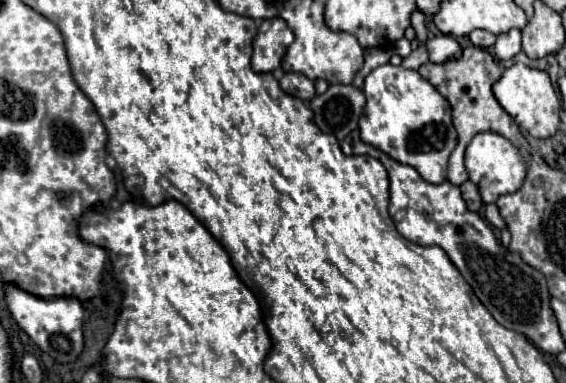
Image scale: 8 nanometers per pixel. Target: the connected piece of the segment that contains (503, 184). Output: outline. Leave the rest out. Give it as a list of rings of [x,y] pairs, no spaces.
[[[482,132],[472,138],[472,142],[466,148],[466,170],[470,174],[470,180],[478,186],[484,204],[492,204],[500,196],[520,190],[526,178],[526,166],[518,148],[510,140],[494,132]]]

